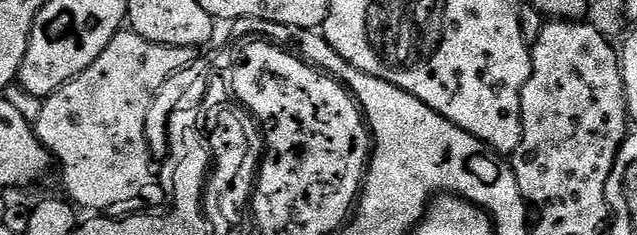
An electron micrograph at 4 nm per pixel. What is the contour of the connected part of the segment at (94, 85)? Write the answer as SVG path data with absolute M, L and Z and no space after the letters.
M123 30L116 33L112 42L108 42L104 54L100 54L100 58L96 58L88 70L42 100L40 118L33 121L34 130L38 133L38 141L50 152L57 167L58 164L62 167L62 188L67 192L63 193L79 209L91 208L94 211L91 213L106 218L121 218L163 207L162 188L150 169L152 159L145 138L148 110L165 80L196 62L199 57L199 49L192 46L164 46L148 42L148 38L133 30Z

